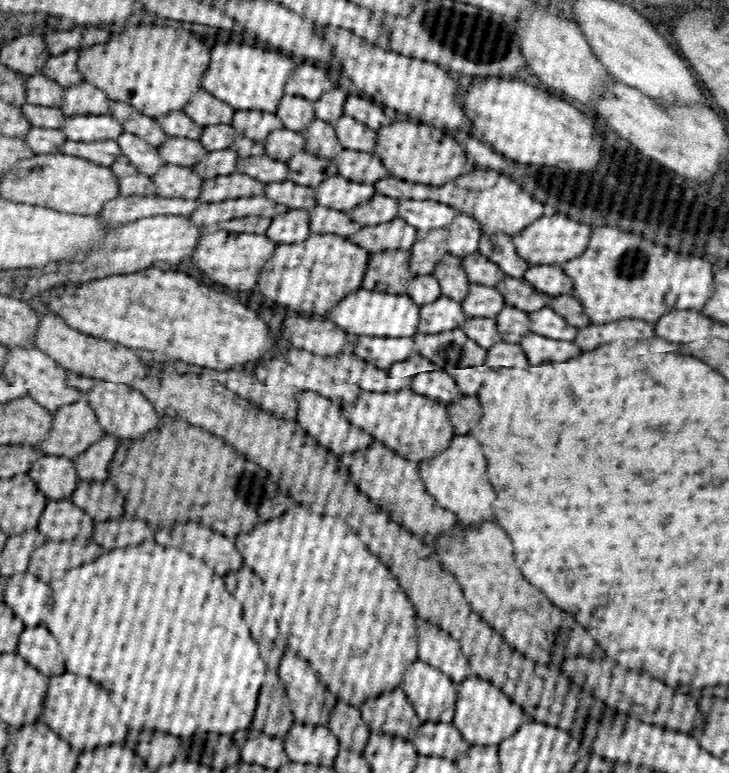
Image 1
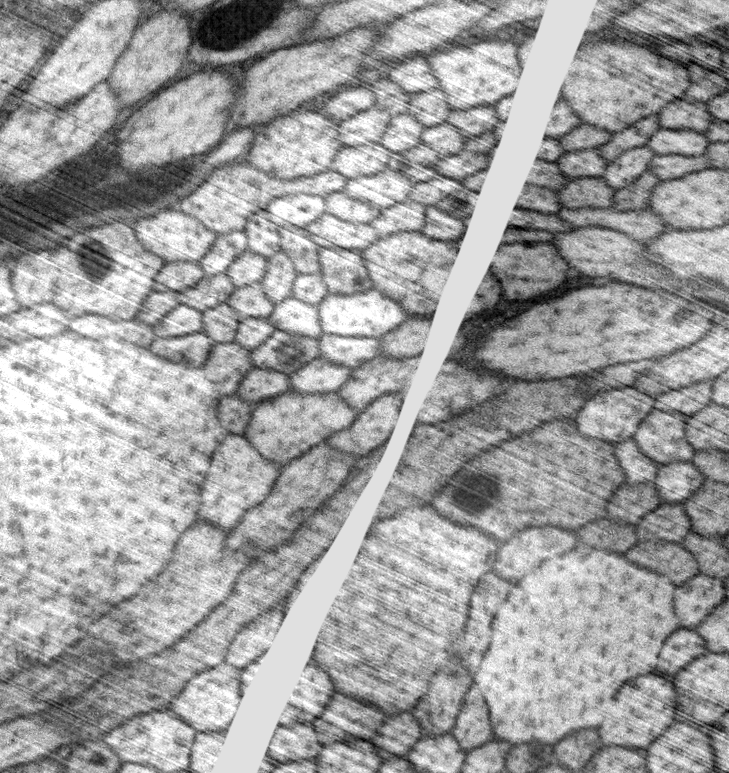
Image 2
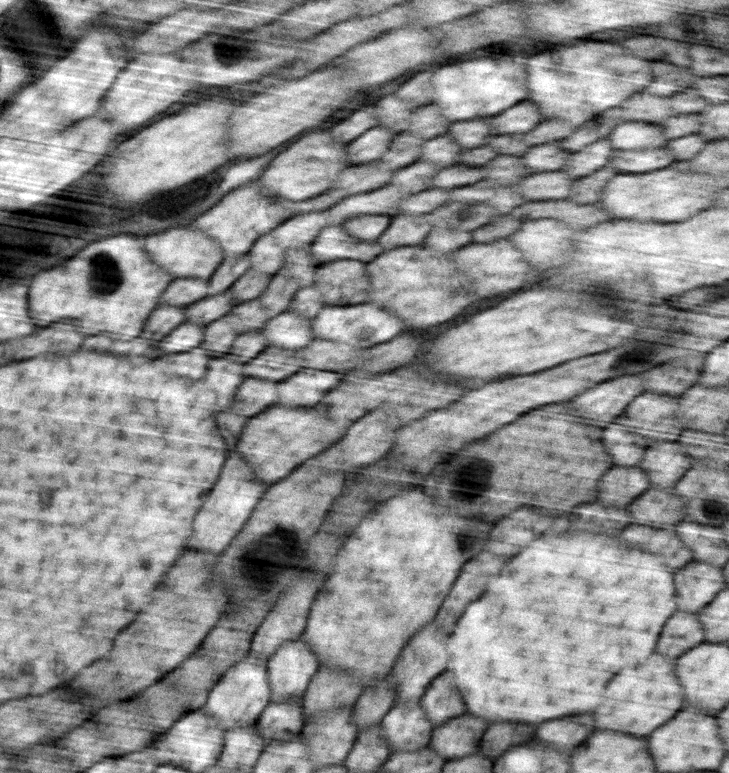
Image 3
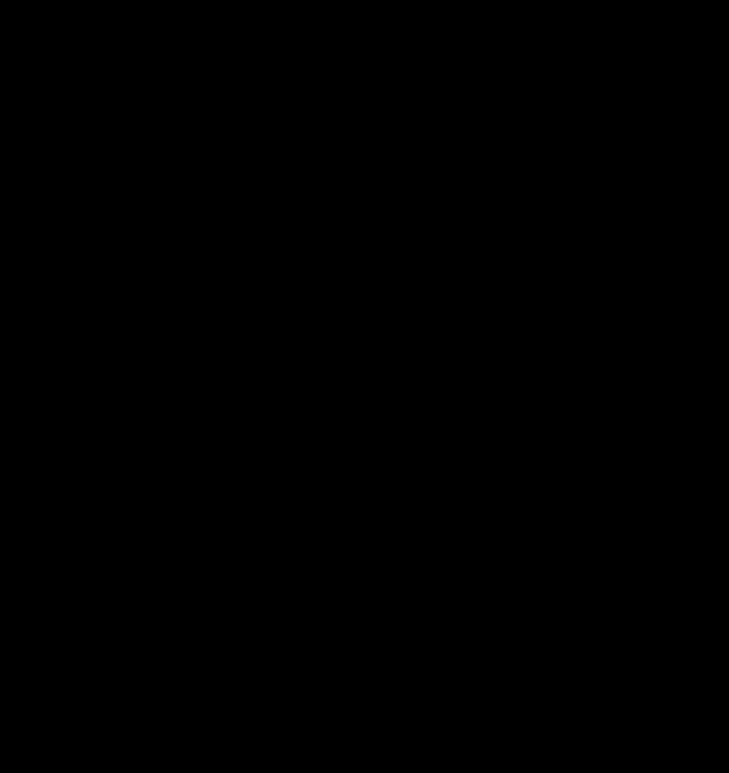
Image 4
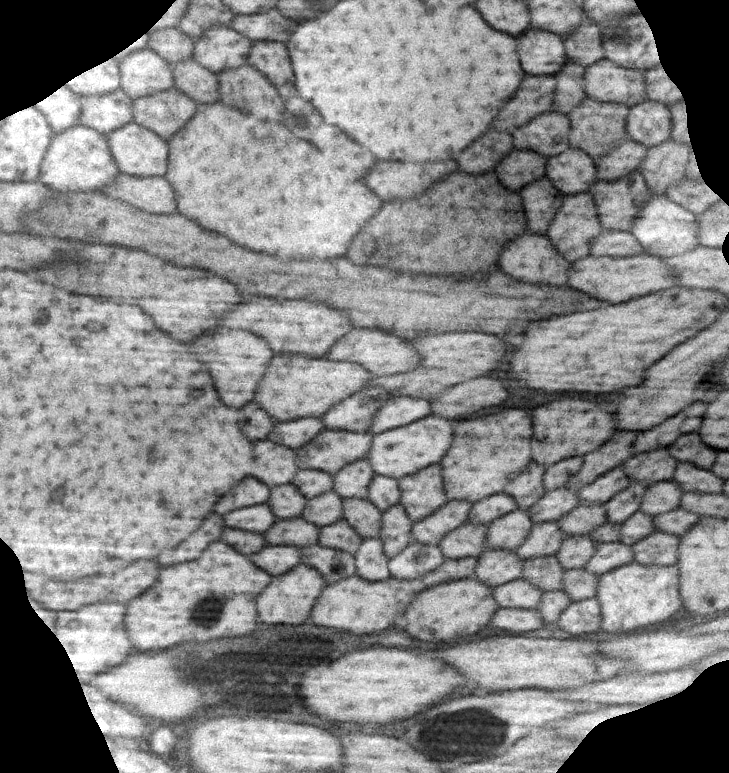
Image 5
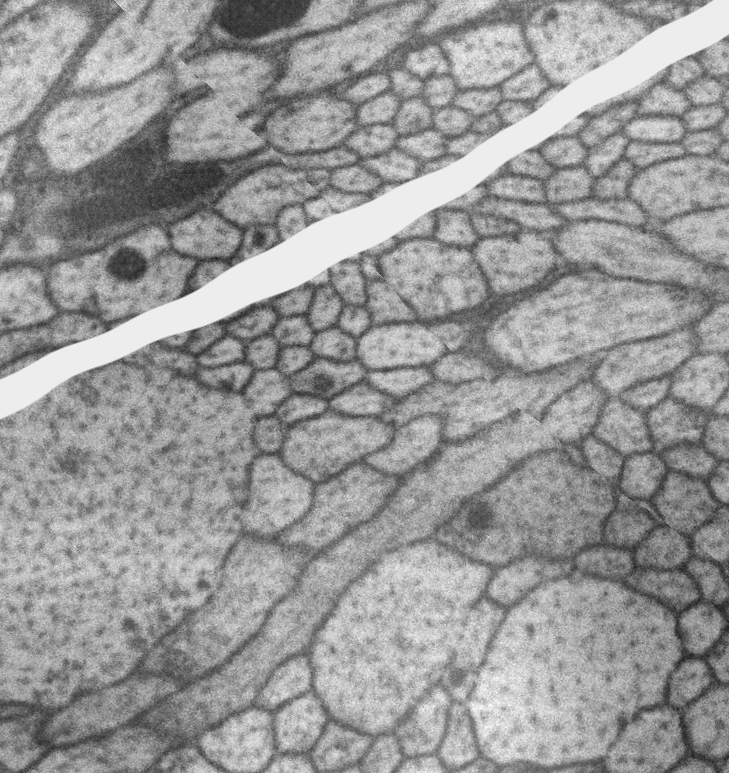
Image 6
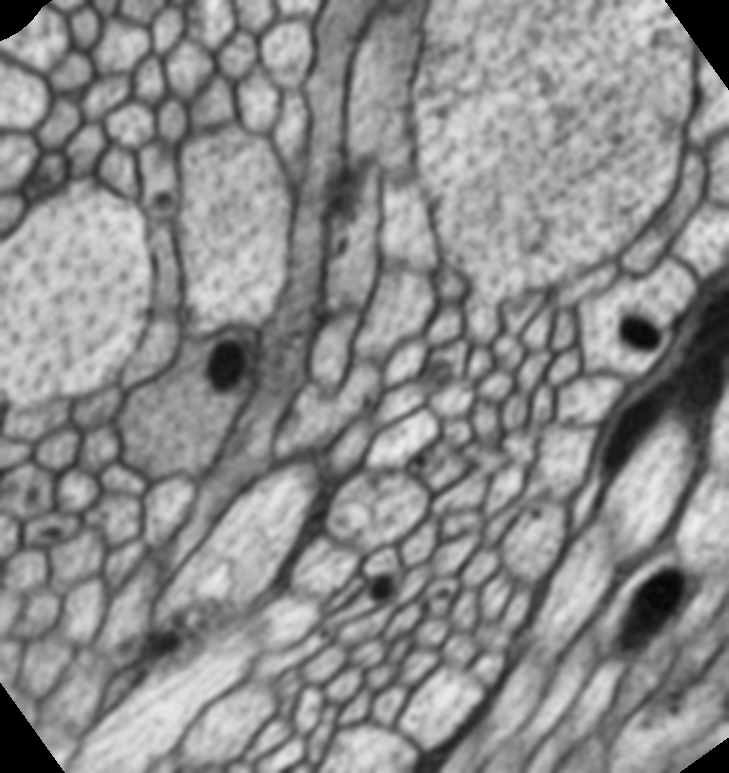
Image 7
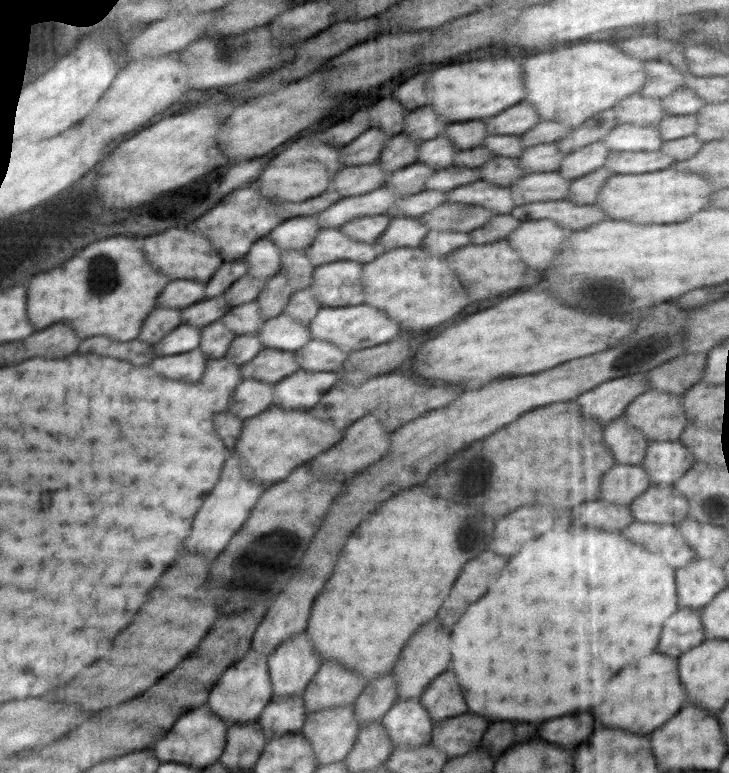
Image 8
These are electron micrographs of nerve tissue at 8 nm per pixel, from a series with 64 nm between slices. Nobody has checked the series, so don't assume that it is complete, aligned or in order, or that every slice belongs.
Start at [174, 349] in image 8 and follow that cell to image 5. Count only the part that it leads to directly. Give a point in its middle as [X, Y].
[257, 518]

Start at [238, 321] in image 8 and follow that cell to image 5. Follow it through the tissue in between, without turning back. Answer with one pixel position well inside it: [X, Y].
[326, 509]

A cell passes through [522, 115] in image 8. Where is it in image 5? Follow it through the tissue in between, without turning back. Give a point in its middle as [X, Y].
[659, 548]

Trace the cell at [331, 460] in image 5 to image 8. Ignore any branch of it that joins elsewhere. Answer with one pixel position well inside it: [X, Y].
[267, 367]

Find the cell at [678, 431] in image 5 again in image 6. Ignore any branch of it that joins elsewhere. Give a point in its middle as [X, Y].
[627, 212]

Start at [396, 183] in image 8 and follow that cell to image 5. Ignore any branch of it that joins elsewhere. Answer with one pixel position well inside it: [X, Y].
[545, 539]

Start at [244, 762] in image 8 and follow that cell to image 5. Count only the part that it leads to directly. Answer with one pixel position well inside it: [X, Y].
[58, 104]

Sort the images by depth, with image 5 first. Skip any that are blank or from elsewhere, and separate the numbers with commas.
5, 6, 1, 2, 7, 3, 8

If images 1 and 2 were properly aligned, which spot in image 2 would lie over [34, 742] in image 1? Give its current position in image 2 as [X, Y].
[681, 744]

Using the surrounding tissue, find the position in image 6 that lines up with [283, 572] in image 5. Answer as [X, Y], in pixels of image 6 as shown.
[213, 256]

